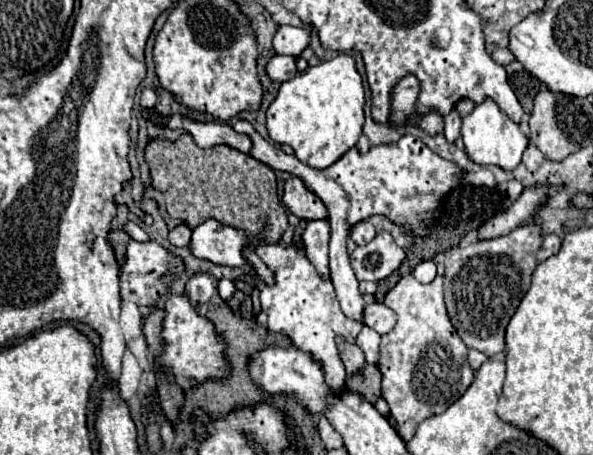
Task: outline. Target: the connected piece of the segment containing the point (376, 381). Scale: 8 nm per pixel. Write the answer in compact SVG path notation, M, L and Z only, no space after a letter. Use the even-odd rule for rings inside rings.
M366 365L366 369L362 373L350 375L346 379L346 387L366 395L366 399L370 403L376 403L376 399L380 397L380 381L382 381L380 369L376 365Z

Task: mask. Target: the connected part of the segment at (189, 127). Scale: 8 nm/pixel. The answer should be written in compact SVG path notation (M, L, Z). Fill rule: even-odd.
M172 115L170 123L172 129L184 129L194 137L194 143L198 147L214 147L214 145L230 145L242 153L250 153L250 139L242 137L240 133L236 133L230 125L220 123L220 121L210 121L210 123L202 123L202 121L194 121L188 119L186 115Z

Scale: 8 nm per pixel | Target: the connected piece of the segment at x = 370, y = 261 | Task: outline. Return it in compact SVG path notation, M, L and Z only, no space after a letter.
M380 231L370 243L360 245L350 255L350 265L362 281L382 281L404 259L404 249L398 247L388 231Z

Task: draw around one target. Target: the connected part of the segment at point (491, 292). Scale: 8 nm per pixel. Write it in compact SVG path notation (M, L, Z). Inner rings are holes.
M522 225L508 235L480 239L446 253L444 303L454 329L470 349L478 349L488 357L504 351L506 321L510 321L522 293L530 287L530 275L536 269L540 245L540 227Z

